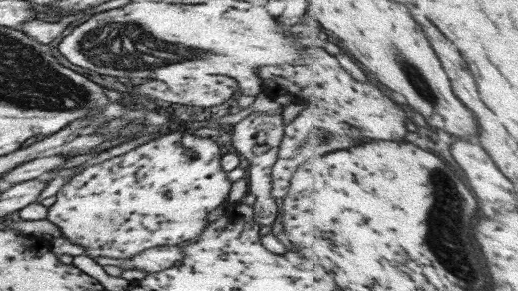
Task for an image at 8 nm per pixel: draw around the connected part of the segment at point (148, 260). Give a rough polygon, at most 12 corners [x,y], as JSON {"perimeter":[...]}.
{"perimeter":[[177,245],[148,248],[132,258],[94,258],[101,267],[147,274],[182,259]]}

